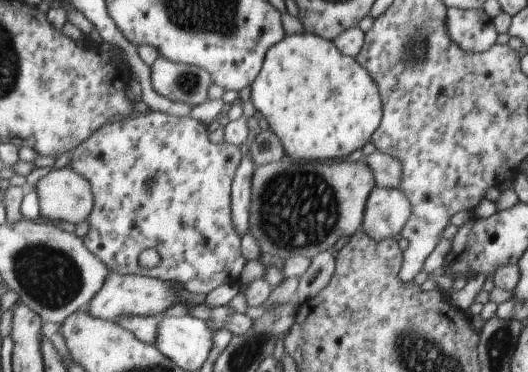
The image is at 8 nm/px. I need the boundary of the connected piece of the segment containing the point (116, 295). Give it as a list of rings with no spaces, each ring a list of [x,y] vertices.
[[[109,272],[109,275],[105,277],[103,287],[91,299],[91,303],[85,310],[93,317],[101,317],[113,322],[117,322],[119,317],[131,317],[131,315],[160,318],[167,309],[171,309],[175,295],[177,293],[171,289],[169,280],[142,275],[117,275],[117,273]]]

